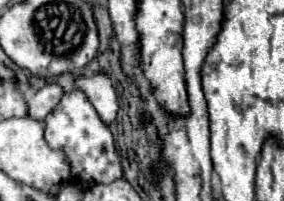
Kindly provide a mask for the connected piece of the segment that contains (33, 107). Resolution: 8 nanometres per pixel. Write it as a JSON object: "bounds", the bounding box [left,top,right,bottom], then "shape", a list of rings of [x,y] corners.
{"bounds":[28,84,64,120],"shape":[[[48,84],[40,88],[32,96],[28,96],[28,116],[34,120],[44,120],[46,114],[58,104],[62,94],[64,94],[62,88],[56,84]]]}

